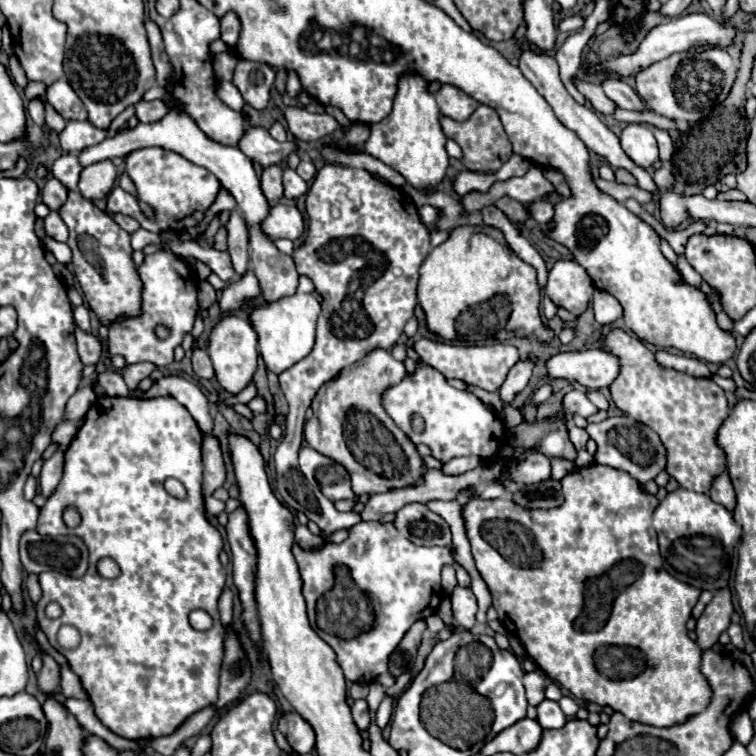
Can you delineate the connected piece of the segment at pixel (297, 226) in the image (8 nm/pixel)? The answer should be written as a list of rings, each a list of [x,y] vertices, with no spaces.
[[[276,203],[270,207],[270,215],[262,223],[262,229],[270,239],[286,237],[286,239],[296,241],[302,237],[306,229],[306,221],[296,205]]]

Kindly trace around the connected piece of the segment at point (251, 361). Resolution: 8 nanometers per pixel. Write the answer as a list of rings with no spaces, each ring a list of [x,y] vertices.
[[[242,315],[222,317],[210,333],[208,355],[214,363],[218,383],[230,393],[240,393],[250,383],[250,379],[256,371],[256,361],[258,361],[258,337],[256,337],[252,323]]]

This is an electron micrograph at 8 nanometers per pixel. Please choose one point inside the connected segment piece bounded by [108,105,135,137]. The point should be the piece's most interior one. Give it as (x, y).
(119, 122)

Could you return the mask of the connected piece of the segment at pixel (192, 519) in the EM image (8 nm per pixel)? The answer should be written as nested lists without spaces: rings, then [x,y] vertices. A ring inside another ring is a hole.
[[[102,397],[102,399],[96,399],[94,405],[90,407],[90,411],[86,413],[86,421],[84,425],[78,429],[76,437],[72,439],[72,443],[68,445],[66,449],[66,461],[64,461],[64,477],[58,485],[58,489],[48,497],[46,505],[40,509],[40,517],[38,517],[38,527],[36,531],[42,536],[57,537],[62,535],[76,535],[86,543],[88,551],[90,551],[90,567],[88,567],[88,573],[80,579],[72,579],[70,575],[64,575],[60,571],[45,571],[38,575],[40,579],[40,585],[42,585],[42,599],[38,601],[36,605],[36,615],[38,615],[38,623],[42,627],[42,631],[46,633],[48,641],[52,643],[54,649],[58,649],[70,663],[70,669],[80,677],[80,683],[84,687],[84,691],[88,693],[88,699],[92,701],[94,705],[94,713],[96,717],[110,729],[114,731],[116,735],[124,737],[124,739],[156,739],[156,737],[164,737],[164,735],[170,735],[174,733],[192,713],[208,707],[208,705],[214,705],[216,703],[216,697],[218,697],[218,671],[220,671],[220,663],[222,663],[222,657],[224,657],[224,627],[220,623],[220,613],[218,613],[218,597],[224,589],[224,581],[226,581],[226,571],[218,559],[224,543],[222,543],[222,537],[218,533],[218,529],[214,525],[210,525],[206,521],[206,515],[204,515],[204,499],[202,499],[202,489],[200,489],[200,483],[202,483],[202,457],[200,457],[200,445],[202,445],[202,431],[198,429],[196,421],[190,417],[190,413],[172,397],[156,397],[156,399],[128,399],[128,397]],[[168,477],[174,477],[178,479],[184,487],[186,487],[186,499],[176,499],[172,495],[166,493],[164,489],[164,481]],[[68,507],[74,507],[78,509],[82,521],[76,525],[76,527],[68,527],[62,519],[64,515],[64,509]],[[102,557],[112,557],[118,565],[120,565],[120,575],[116,579],[104,579],[98,569],[96,569],[96,563],[102,559]],[[48,603],[58,603],[62,607],[62,615],[58,619],[48,619],[46,613],[44,613],[44,607]],[[194,609],[204,609],[206,613],[210,613],[210,617],[214,619],[214,625],[212,629],[208,631],[196,631],[190,627],[188,623],[188,613],[194,611]],[[62,625],[74,625],[78,631],[80,631],[80,645],[76,649],[62,649],[58,645],[58,629]]]

